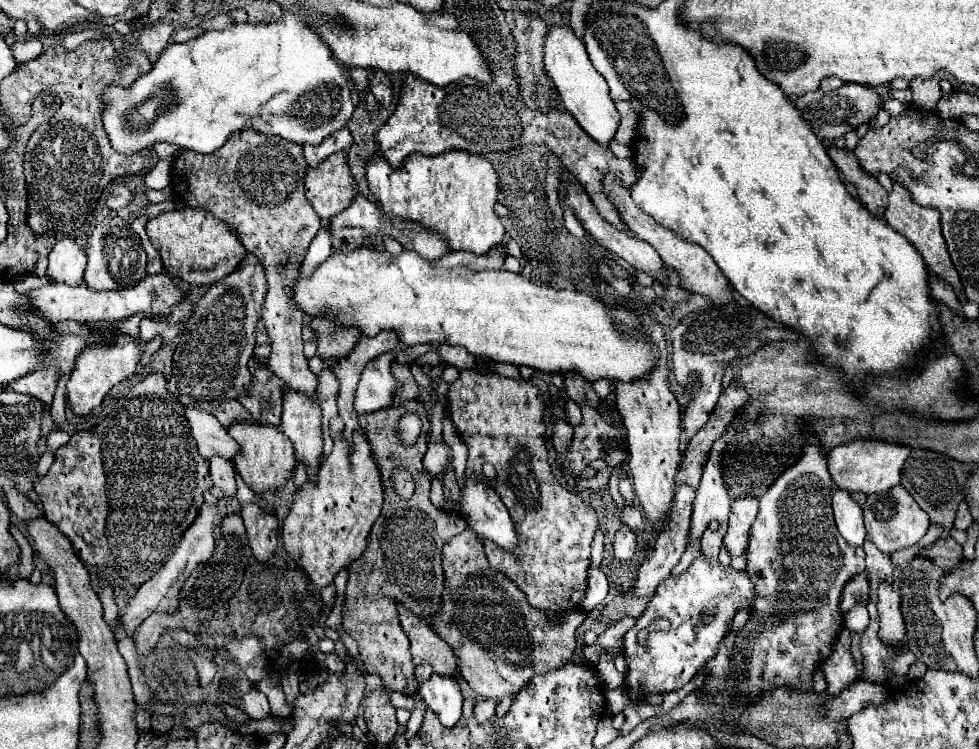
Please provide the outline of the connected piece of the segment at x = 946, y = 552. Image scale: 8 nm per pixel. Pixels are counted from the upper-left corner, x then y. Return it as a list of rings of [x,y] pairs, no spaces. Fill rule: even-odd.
[[[948,538],[948,540],[940,540],[936,544],[932,544],[930,548],[924,550],[928,558],[936,560],[942,568],[950,570],[950,568],[956,568],[960,566],[962,562],[962,546],[954,540],[954,538]]]

